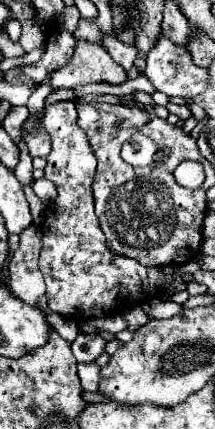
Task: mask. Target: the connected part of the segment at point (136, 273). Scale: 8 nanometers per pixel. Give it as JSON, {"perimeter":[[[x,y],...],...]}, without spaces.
{"perimeter":[[[55,102],[45,106],[43,126],[51,136],[51,152],[47,156],[45,178],[57,186],[57,198],[45,210],[43,248],[39,268],[47,284],[49,308],[61,316],[97,318],[119,314],[131,304],[141,304],[153,296],[169,296],[185,290],[185,282],[175,274],[173,284],[161,290],[159,268],[141,266],[133,258],[113,254],[105,244],[105,234],[95,216],[91,182],[97,168],[97,158],[89,146],[85,132],[77,126],[77,110],[73,102]]]}

